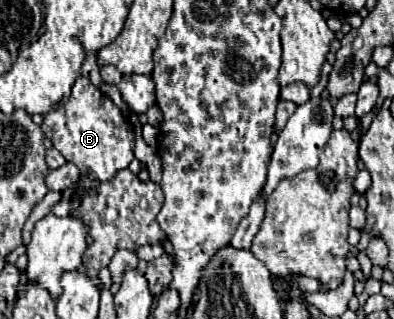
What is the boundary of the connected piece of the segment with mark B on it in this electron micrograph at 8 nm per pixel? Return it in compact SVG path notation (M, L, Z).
M79 76L73 84L69 100L45 114L45 120L41 124L43 134L53 142L53 146L65 156L67 162L73 162L79 166L81 174L99 180L109 182L119 170L127 168L133 156L133 128L127 118L123 118L121 110L111 102L109 96L101 94L99 88L95 88L87 78Z

